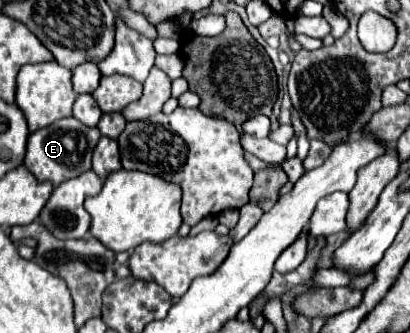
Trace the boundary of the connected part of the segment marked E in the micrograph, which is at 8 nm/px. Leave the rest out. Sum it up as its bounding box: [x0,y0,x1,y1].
[24,117,100,185]

